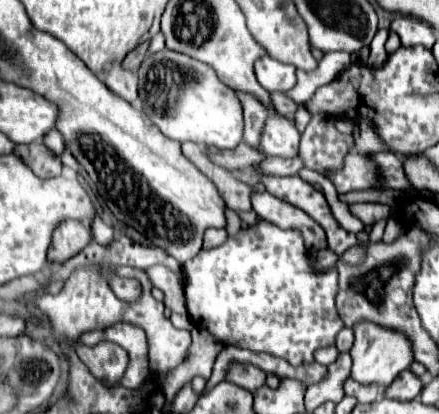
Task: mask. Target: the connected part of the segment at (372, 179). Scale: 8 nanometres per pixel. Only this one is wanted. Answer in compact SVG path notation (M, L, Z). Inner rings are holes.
M351 150L343 158L343 168L339 172L323 172L323 176L327 176L333 182L333 186L337 188L339 194L345 194L351 190L375 188L375 184L377 184L375 164L371 160L367 160L365 156L357 154L355 150Z

